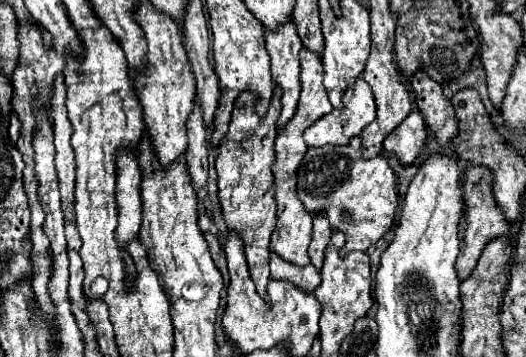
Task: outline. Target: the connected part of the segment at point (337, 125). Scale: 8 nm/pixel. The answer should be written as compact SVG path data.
M361 77L345 91L343 103L343 109L333 109L305 131L305 143L309 147L347 145L351 137L357 137L375 119L373 93Z

